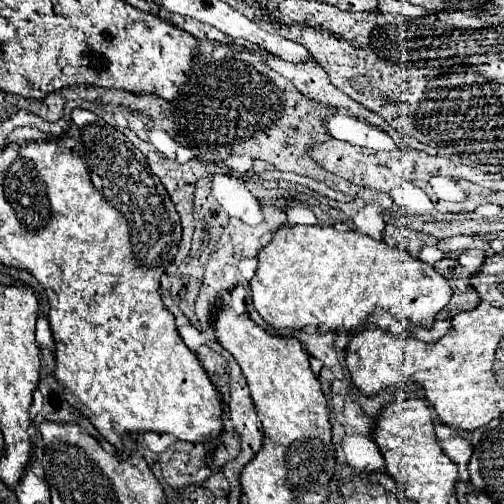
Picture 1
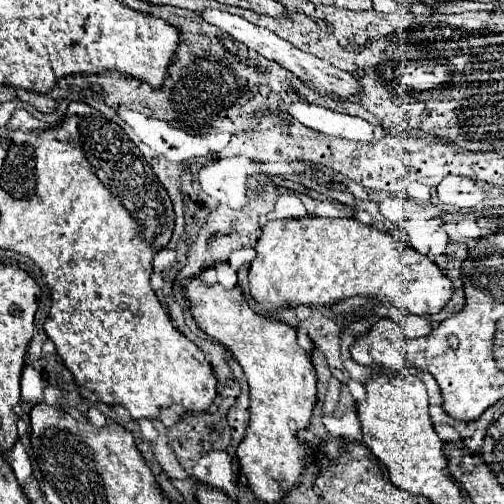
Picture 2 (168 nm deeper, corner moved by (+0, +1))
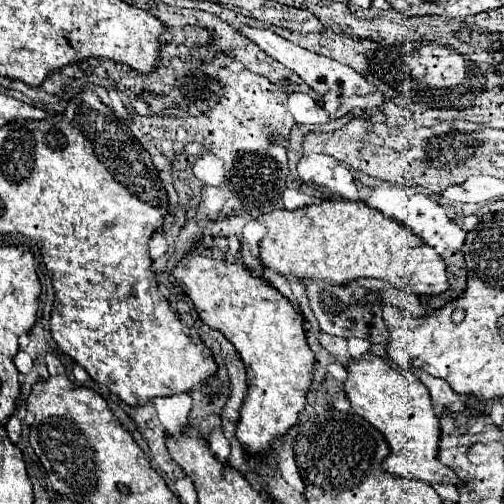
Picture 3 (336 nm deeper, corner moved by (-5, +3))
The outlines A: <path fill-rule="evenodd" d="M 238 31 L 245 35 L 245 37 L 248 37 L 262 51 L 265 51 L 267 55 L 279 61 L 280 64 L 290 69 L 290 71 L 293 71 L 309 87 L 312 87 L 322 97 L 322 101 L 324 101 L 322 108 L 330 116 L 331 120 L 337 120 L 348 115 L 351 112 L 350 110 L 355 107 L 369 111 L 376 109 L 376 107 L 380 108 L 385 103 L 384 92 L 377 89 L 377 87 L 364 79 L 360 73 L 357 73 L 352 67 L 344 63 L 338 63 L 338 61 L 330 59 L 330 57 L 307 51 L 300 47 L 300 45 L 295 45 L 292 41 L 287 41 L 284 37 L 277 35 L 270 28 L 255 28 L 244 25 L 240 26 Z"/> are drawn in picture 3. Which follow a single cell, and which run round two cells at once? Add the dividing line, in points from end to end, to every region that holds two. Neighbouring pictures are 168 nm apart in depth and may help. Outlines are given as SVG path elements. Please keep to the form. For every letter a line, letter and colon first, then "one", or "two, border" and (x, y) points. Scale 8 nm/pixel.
A: one

